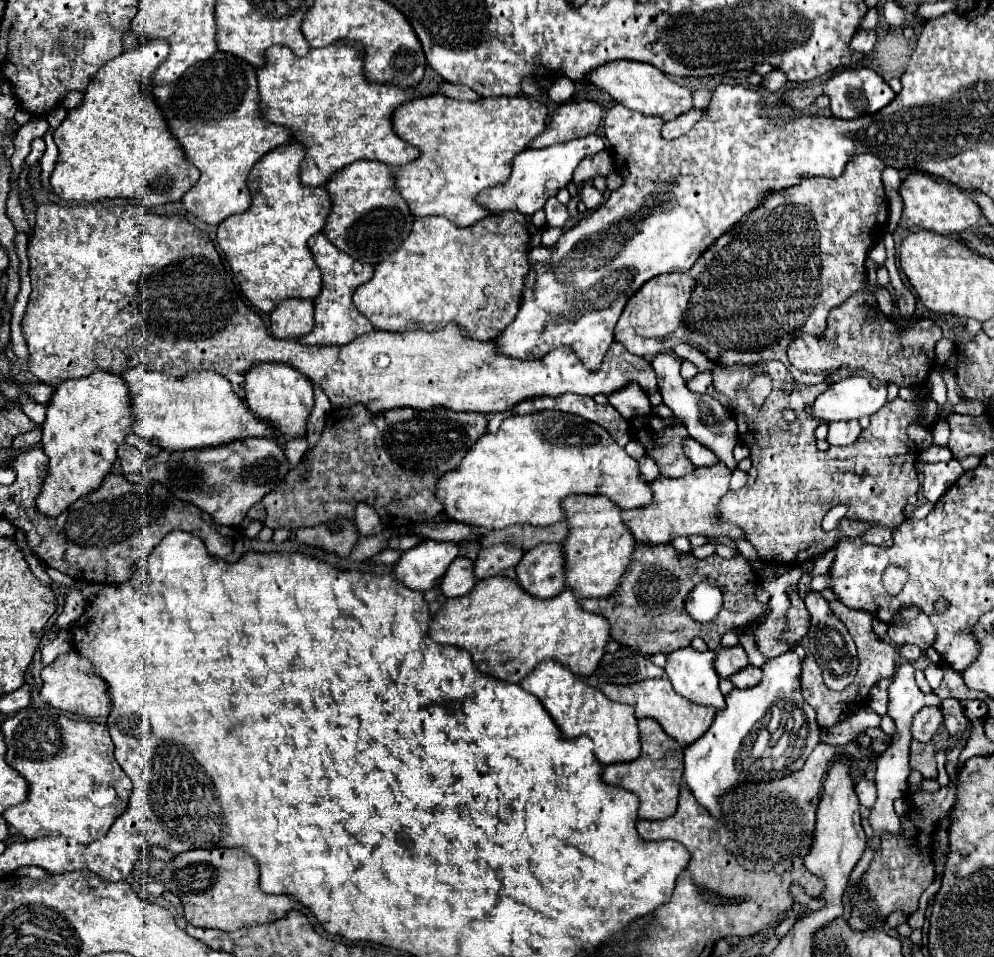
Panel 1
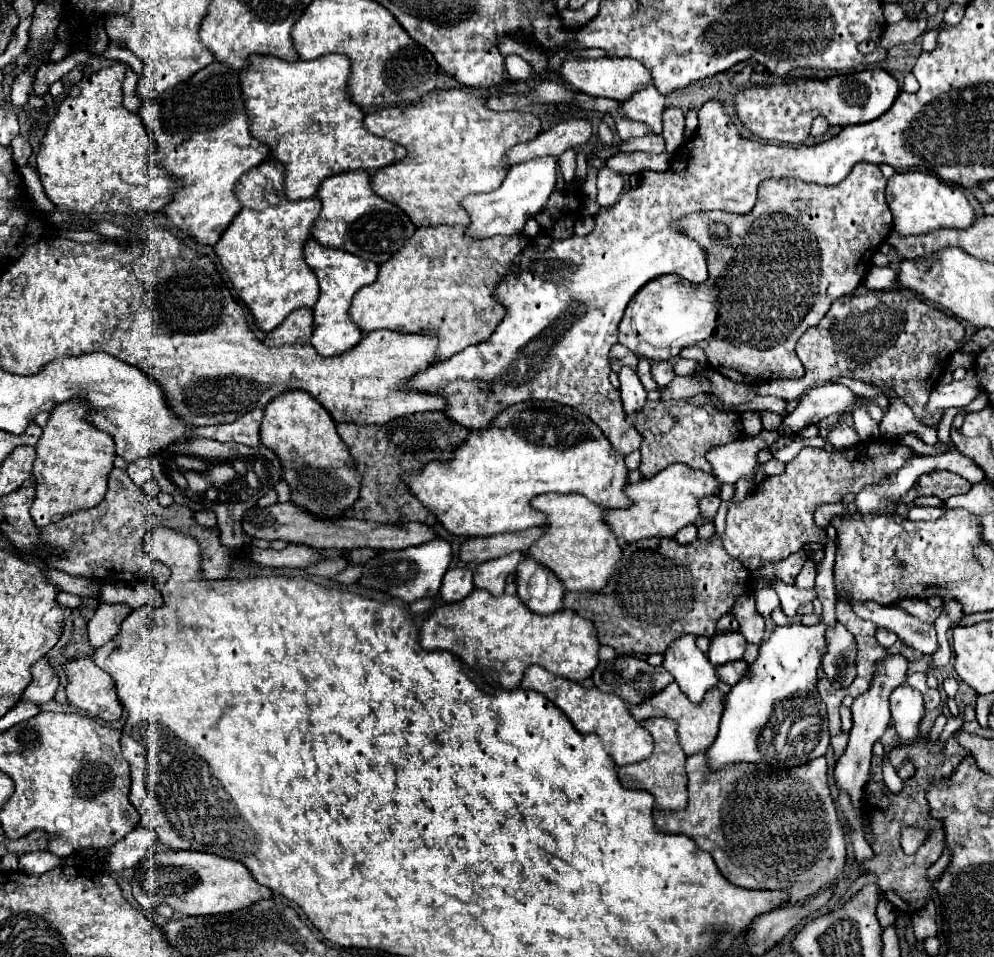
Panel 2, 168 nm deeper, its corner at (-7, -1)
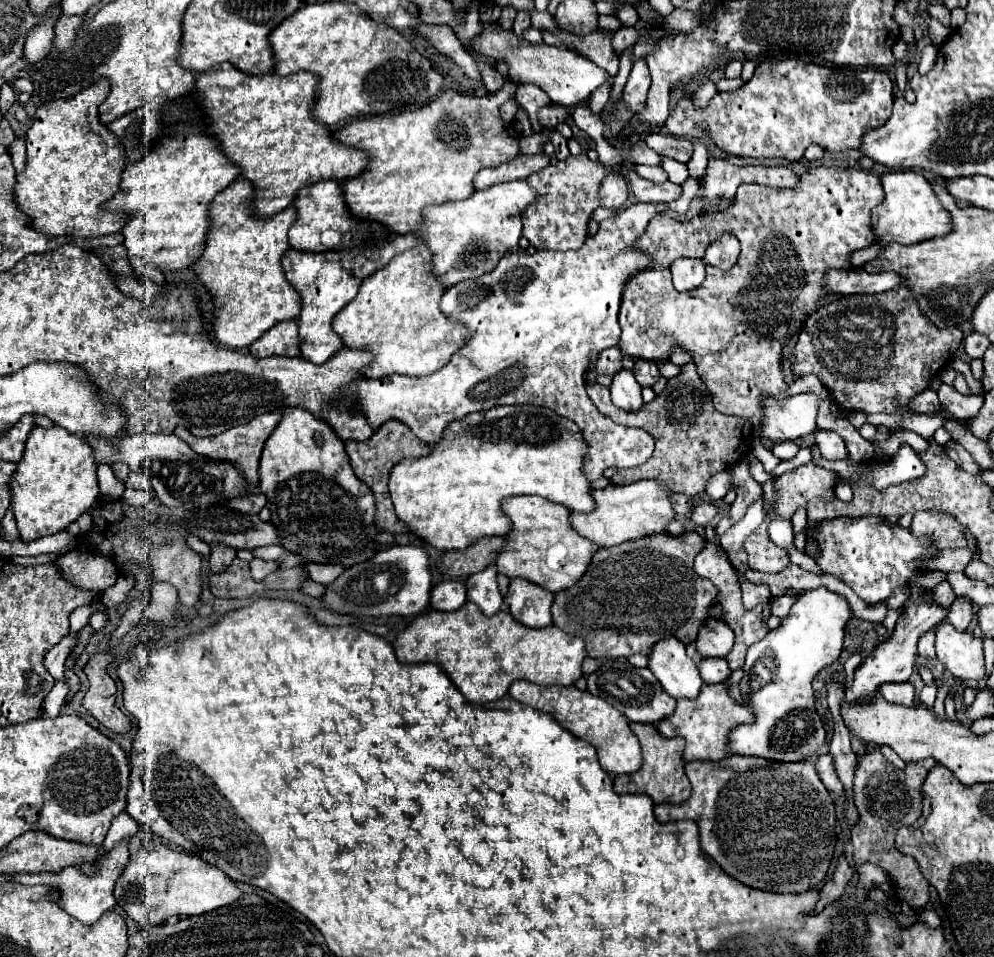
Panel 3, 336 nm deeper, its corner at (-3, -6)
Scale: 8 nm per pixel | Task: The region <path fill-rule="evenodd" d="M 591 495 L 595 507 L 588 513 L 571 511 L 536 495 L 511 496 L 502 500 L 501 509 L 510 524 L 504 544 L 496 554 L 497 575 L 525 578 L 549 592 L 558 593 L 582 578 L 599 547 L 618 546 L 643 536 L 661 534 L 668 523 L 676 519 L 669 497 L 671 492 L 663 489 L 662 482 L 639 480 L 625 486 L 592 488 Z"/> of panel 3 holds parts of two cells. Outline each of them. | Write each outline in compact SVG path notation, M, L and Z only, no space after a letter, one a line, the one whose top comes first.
M639 480L635 484L625 486L610 485L602 489L591 489L595 507L592 512L577 513L571 511L570 526L574 531L587 538L595 546L618 546L623 542L638 540L643 536L661 534L666 531L668 523L676 519L671 492L663 489L662 482L654 480Z
M536 495L505 498L501 509L510 524L504 544L496 554L497 575L504 574L510 579L525 578L552 593L574 586L582 578L599 547L579 536L570 526L571 510Z

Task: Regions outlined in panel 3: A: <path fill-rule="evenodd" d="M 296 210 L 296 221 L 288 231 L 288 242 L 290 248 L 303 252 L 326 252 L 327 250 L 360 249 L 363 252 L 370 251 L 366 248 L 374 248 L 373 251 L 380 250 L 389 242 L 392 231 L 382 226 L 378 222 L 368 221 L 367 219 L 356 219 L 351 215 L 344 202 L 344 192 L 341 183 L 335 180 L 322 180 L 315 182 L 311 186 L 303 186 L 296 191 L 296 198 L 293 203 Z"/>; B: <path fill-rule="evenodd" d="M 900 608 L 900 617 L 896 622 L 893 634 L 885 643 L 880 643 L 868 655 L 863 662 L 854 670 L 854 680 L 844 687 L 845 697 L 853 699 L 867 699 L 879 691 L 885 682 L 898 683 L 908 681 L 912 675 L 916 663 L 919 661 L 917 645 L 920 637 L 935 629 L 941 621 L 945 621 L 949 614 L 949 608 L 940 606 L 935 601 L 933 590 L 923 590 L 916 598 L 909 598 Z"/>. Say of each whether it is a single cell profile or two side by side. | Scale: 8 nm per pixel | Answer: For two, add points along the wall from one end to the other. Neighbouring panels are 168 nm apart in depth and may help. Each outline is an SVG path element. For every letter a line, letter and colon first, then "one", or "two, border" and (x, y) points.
A: one
B: one

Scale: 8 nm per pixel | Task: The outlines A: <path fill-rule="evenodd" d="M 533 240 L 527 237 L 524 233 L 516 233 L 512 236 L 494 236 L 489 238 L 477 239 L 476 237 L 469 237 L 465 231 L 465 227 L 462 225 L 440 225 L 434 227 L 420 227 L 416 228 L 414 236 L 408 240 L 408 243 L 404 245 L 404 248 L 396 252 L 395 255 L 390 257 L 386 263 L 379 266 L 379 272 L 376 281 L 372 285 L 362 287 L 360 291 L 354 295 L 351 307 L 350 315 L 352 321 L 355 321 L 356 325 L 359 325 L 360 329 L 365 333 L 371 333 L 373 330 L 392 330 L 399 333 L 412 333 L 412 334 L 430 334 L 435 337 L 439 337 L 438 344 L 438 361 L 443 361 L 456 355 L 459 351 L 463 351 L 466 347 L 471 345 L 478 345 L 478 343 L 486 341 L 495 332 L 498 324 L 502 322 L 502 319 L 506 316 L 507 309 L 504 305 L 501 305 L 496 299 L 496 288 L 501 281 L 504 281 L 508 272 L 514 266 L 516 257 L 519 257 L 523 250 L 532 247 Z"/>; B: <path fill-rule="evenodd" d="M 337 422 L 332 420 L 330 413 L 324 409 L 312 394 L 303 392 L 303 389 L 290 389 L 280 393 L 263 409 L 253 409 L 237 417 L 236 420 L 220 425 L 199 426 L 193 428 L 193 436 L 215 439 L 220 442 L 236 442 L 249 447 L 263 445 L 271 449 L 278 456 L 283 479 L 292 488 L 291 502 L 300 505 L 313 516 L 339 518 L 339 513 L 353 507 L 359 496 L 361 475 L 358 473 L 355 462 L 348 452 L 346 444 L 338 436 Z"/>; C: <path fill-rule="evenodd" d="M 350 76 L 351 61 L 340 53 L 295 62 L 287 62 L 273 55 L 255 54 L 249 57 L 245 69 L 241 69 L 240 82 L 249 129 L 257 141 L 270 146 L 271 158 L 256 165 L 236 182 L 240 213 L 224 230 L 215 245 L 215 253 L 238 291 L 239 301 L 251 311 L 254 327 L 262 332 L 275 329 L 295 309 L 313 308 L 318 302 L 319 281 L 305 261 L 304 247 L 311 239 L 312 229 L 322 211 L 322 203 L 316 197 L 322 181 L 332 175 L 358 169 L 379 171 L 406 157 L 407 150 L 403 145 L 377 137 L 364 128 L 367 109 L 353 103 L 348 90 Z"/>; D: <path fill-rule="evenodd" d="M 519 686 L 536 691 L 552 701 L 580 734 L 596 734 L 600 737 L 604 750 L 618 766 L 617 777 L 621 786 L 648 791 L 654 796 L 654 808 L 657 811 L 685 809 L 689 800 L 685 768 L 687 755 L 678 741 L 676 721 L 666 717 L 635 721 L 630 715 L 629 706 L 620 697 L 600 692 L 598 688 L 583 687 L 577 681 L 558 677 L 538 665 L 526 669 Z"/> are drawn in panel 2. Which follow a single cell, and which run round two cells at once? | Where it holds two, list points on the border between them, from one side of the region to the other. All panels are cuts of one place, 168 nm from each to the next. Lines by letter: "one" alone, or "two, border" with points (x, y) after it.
A: one
B: two, border (263, 409), (263, 415), (258, 427), (261, 444)
C: two, border (271, 158), (276, 158), (285, 168), (284, 189), (285, 195), (290, 200), (315, 197)
D: two, border (641, 722), (651, 735), (653, 741), (651, 754), (637, 762), (623, 764), (618, 767)

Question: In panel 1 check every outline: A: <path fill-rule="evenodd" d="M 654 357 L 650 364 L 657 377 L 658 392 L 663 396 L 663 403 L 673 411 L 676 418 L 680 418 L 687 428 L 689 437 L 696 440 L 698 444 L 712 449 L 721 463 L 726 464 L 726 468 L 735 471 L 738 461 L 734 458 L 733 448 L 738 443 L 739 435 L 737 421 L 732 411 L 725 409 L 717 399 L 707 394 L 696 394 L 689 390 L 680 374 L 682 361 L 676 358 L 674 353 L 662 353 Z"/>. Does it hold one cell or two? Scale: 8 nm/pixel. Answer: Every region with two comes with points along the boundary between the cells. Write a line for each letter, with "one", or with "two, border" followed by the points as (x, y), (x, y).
A: one

